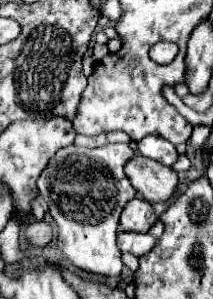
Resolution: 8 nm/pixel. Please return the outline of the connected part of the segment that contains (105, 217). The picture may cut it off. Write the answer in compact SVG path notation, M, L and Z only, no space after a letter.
M124 143L100 149L68 145L40 173L38 193L48 203L48 211L58 225L58 247L80 271L118 277L124 267L122 253L116 247L116 229L124 205L136 195L136 189L124 175L124 163L132 155L132 149Z

